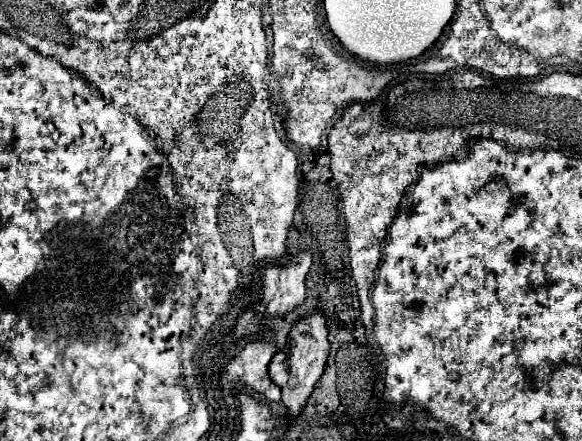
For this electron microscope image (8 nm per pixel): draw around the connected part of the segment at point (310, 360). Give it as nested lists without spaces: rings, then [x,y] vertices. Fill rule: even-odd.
[[[317,312],[305,320],[295,322],[285,348],[277,350],[277,354],[273,356],[269,364],[269,374],[271,374],[271,380],[283,390],[283,406],[287,408],[289,418],[297,418],[299,412],[303,410],[307,398],[315,388],[315,382],[321,378],[325,370],[327,354],[329,354],[327,320]]]

